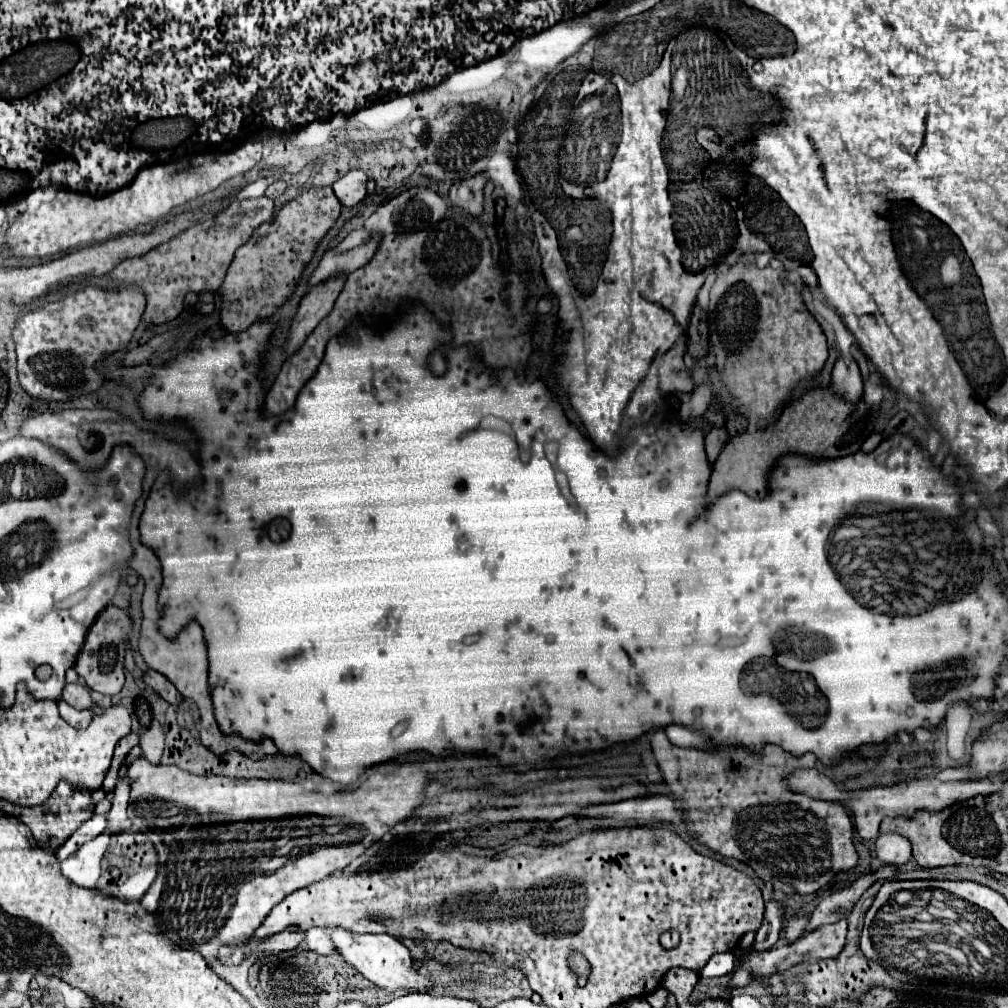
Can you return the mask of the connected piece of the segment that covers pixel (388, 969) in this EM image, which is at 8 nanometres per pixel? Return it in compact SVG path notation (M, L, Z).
M329 927L327 929L331 941L335 943L337 953L351 963L353 967L357 967L357 971L361 971L369 981L373 981L375 985L387 989L389 993L393 993L395 989L411 989L411 991L421 991L425 993L429 987L433 987L433 981L427 977L417 977L417 973L411 969L411 953L409 949L395 941L395 937L385 935L385 933L351 933L347 929L341 927Z

